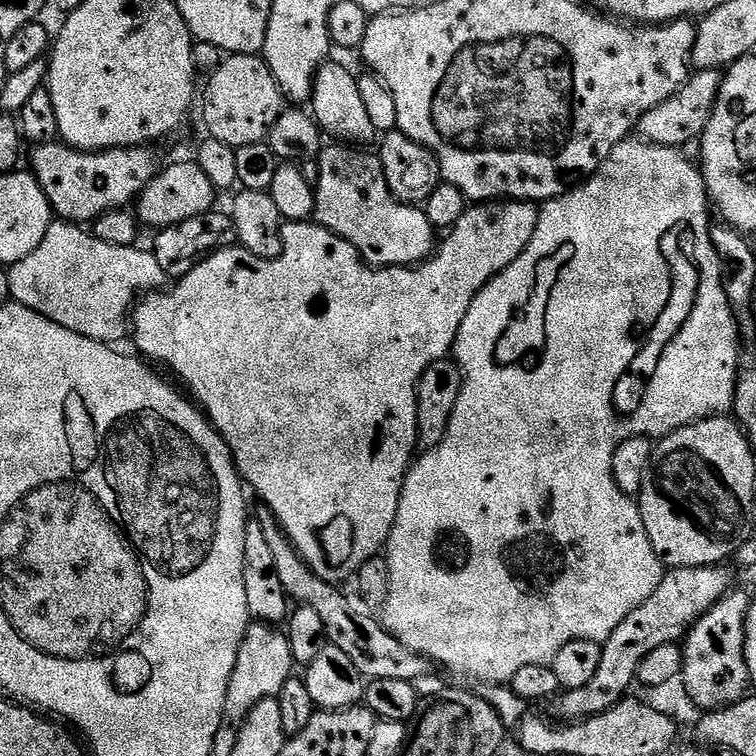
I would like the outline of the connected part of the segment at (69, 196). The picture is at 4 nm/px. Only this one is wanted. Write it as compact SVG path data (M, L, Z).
M63 142L37 144L31 149L32 165L30 171L40 184L43 199L57 212L59 219L77 226L87 225L102 214L114 211L115 208L127 209L156 177L158 163L156 156L147 147L112 148L109 152L80 152L77 148L69 148Z

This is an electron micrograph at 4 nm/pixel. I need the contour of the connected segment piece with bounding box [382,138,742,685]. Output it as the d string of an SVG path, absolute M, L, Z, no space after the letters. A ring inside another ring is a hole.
M629 138L613 150L610 158L606 158L604 165L595 174L587 177L583 182L577 183L553 200L543 201L538 226L534 230L534 238L530 238L530 242L524 247L520 257L505 272L497 274L474 298L470 310L466 310L466 318L462 318L462 326L458 330L454 349L455 363L459 364L460 372L464 375L464 389L458 398L452 421L448 423L448 433L442 438L442 442L438 446L427 449L423 453L424 457L421 455L409 468L408 477L404 479L402 494L398 502L396 521L386 545L390 594L382 609L382 623L390 635L398 638L398 642L402 642L402 646L414 650L419 656L428 657L429 661L436 663L437 660L438 663L445 664L450 671L457 672L460 676L469 676L470 679L480 680L479 682L484 684L507 685L514 678L514 674L518 674L518 670L522 670L522 666L551 665L554 654L558 654L558 650L562 650L562 646L566 646L566 642L589 640L603 645L604 641L610 638L610 634L614 634L614 630L618 630L622 618L626 618L626 614L631 614L633 610L638 610L638 606L642 606L642 602L646 602L646 598L650 598L650 594L654 594L654 590L658 590L658 582L662 582L666 565L658 558L654 546L650 546L650 538L646 534L646 526L642 522L639 507L632 505L631 508L628 505L631 503L626 499L624 492L618 490L618 486L614 482L612 463L614 462L614 450L618 450L618 446L622 446L622 442L626 442L630 438L639 436L663 438L672 432L677 432L679 428L686 427L687 424L696 424L699 420L709 420L712 416L725 415L732 407L736 389L736 374L742 364L740 361L742 337L738 327L737 313L730 306L730 302L726 298L726 290L720 281L720 259L712 245L708 208L710 212L704 174L693 161L684 157L681 149L650 144L643 138Z

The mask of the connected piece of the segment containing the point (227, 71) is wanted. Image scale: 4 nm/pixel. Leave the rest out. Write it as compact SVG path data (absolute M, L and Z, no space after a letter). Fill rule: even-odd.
M232 54L217 63L216 71L207 80L208 89L202 92L207 135L235 149L267 141L268 132L282 111L280 87L268 63L259 55Z

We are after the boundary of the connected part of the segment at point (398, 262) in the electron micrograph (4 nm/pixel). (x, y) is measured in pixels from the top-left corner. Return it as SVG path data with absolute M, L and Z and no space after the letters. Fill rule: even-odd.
M332 142L328 145L321 151L316 164L315 223L353 244L366 264L377 268L403 268L423 264L438 244L438 229L432 225L423 207L404 204L388 189L379 155L372 153L371 156L368 150L357 150L344 143Z

